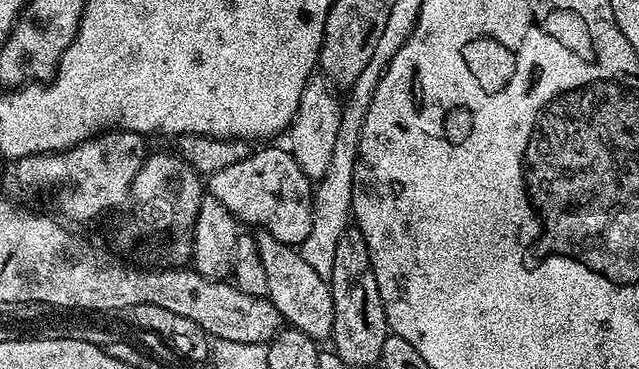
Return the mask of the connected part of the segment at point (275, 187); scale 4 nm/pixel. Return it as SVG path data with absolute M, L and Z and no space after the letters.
M287 148L260 149L249 152L246 159L238 159L231 167L225 167L223 171L214 171L207 178L207 196L218 199L226 211L230 211L236 217L237 222L248 225L257 225L257 230L274 235L282 243L299 247L304 242L306 235L310 235L310 223L312 222L312 195L314 185L310 178L300 170L298 163L292 158Z

